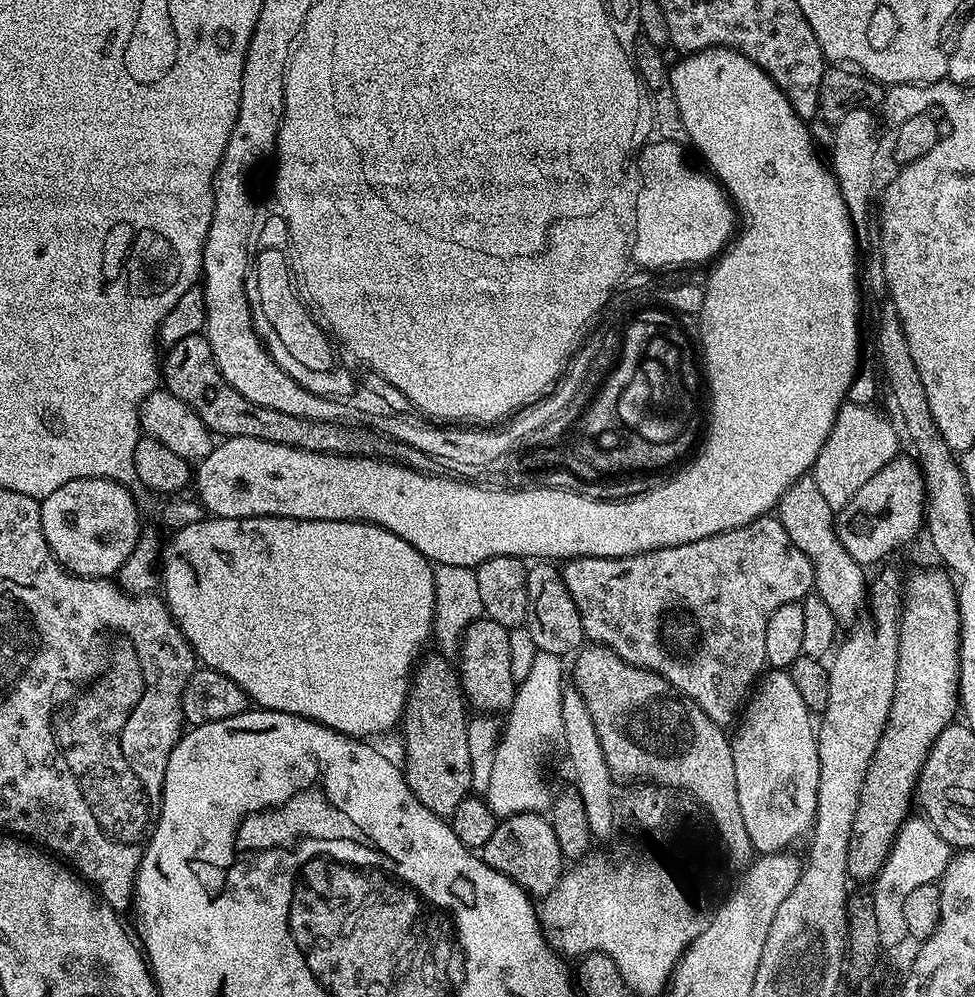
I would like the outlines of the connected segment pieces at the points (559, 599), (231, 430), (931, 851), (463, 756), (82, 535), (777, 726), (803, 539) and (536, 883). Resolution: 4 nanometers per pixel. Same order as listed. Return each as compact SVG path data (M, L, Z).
M550 562L533 564L536 565L531 565L527 574L528 608L524 626L533 635L537 651L567 657L566 654L575 653L583 645L585 635L581 615L566 590L563 573Z
M203 334L182 338L182 342L167 349L162 360L162 384L201 419L210 433L220 438L262 438L266 442L311 452L329 452L335 456L375 456L427 476L443 476L446 472L445 461L426 454L426 450L418 450L406 442L395 440L383 431L360 428L364 426L356 422L340 424L336 420L298 418L294 414L282 414L282 410L270 410L270 406L258 406L258 402L250 402L250 398L242 398L242 394L238 394L238 390L222 378L214 362L210 342Z
M909 818L904 821L894 838L886 862L870 884L881 949L896 948L903 940L909 939L905 917L906 894L910 894L917 886L937 883L953 855L952 845L943 841L926 819Z
M439 654L427 656L413 667L408 685L408 701L404 704L402 717L402 771L418 802L434 810L434 814L448 818L472 792L470 749L466 743L470 713L464 709L466 693L460 687L453 661Z
M78 478L40 501L42 534L56 561L76 576L112 578L140 541L141 509L133 489L106 478Z
M769 669L757 681L745 703L736 732L733 731L732 753L737 779L738 804L750 835L753 849L760 854L785 851L810 833L817 812L818 752L812 714L799 695L794 680L785 669Z
M805 474L795 480L782 494L779 504L774 509L780 525L790 534L790 542L810 558L814 570L815 595L830 606L837 621L852 620L860 611L865 611L866 601L870 596L870 584L864 581L865 565L858 563L839 540L836 529L836 516L830 502L822 498L822 490L818 490L818 482L810 474Z
M523 812L517 816L503 817L497 823L494 834L490 834L490 842L486 842L486 846L482 849L482 858L494 870L506 874L515 884L522 886L533 898L543 898L546 894L550 894L550 890L554 890L554 886L566 871L566 861L558 846L558 838L554 838L552 821L547 815L538 812Z

